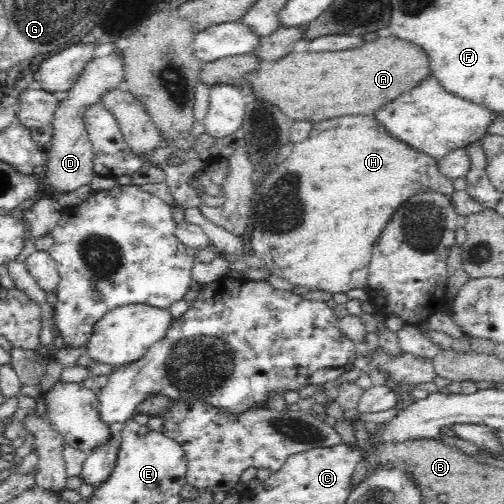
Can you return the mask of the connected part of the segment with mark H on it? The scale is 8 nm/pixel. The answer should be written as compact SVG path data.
M374 115L366 116L339 116L336 118L326 119L317 123L313 123L310 134L302 140L302 142L294 143L292 154L281 162L274 165L270 172L260 179L259 184L255 187L256 197L254 201L254 222L252 222L252 236L250 238L251 250L255 255L265 262L272 275L279 276L289 280L296 287L304 287L310 289L318 289L332 294L338 292L348 292L352 288L367 288L367 272L369 262L371 261L372 250L374 244L378 240L382 230L386 224L390 222L390 216L410 198L410 196L418 196L420 192L441 192L442 194L451 195L455 189L452 186L452 179L442 175L438 171L437 162L439 160L432 156L426 155L422 151L416 151L408 144L402 144L402 141L395 139L394 136L388 134L382 124L378 124L378 120Z

